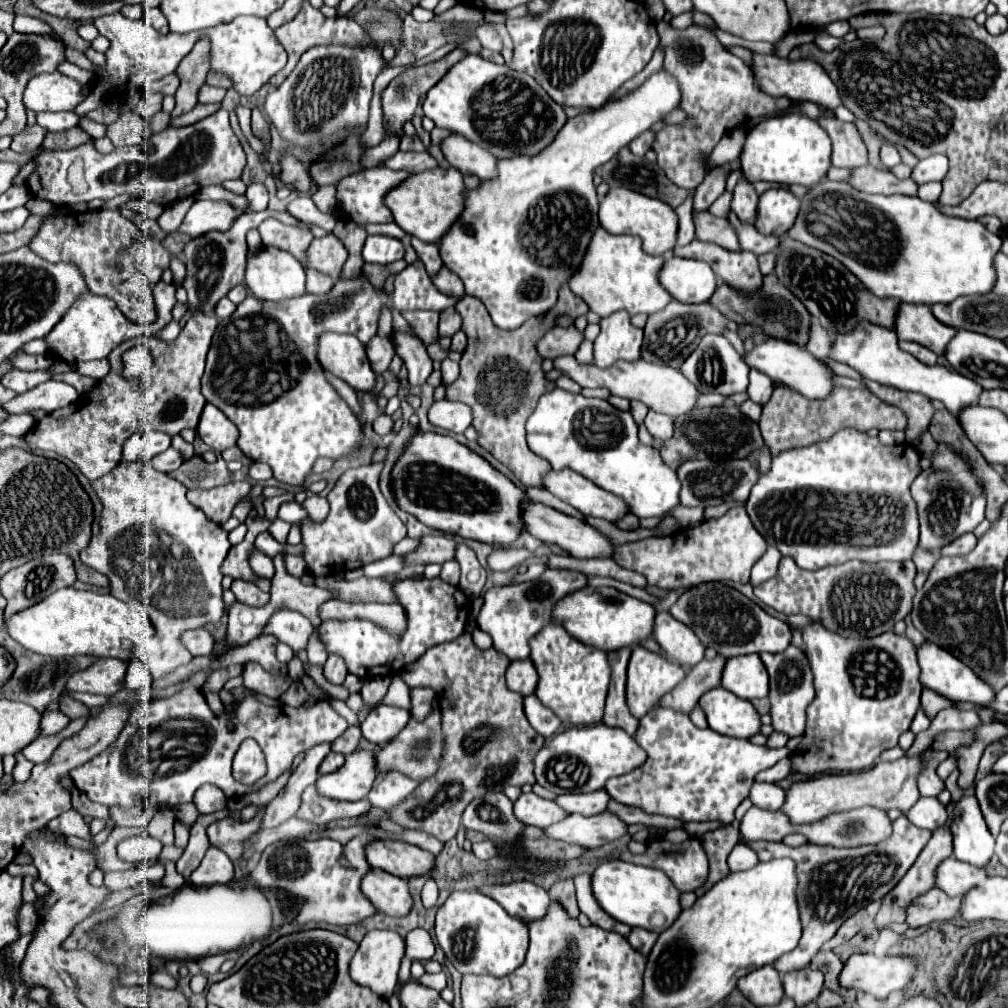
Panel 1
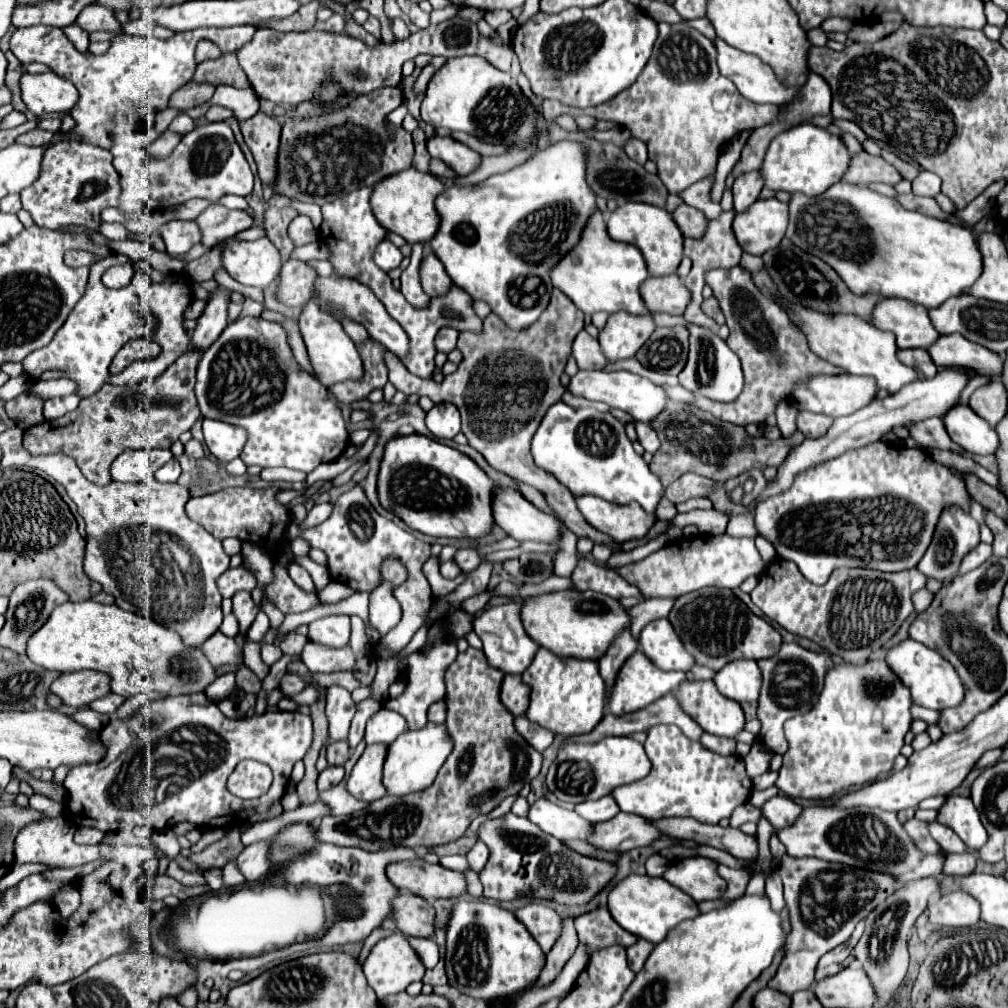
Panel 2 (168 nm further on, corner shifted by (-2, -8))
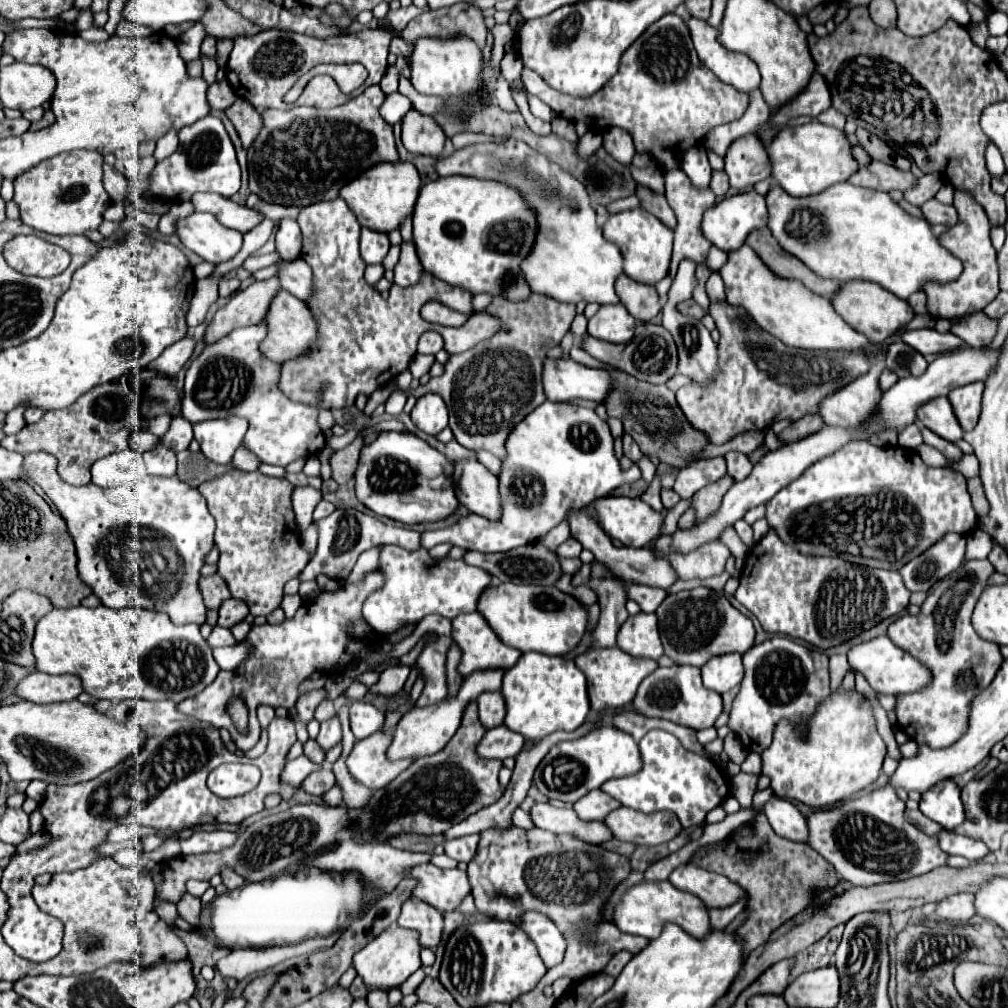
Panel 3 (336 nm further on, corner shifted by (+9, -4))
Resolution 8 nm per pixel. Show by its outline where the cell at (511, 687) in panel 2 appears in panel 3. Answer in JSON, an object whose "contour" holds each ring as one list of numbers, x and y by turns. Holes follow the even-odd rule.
{"contour":[[484,692,478,696,478,718,484,728,496,728,502,724,506,714,504,698,500,692]]}

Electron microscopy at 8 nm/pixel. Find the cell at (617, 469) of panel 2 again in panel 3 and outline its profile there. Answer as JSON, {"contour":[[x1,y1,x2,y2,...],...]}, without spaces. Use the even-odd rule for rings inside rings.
{"contour":[[544,402,510,432,506,456,500,470,500,520,468,514,456,524,438,530,426,530,420,536,424,548,450,542,464,550,508,552,512,548,534,544,568,516,568,508,584,508,592,500,606,496,610,490,640,478,640,468,622,470,614,456,614,442,606,422,594,410,572,404]]}

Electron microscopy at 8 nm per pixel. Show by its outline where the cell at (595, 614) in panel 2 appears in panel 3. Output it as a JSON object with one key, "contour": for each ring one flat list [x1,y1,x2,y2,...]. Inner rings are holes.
{"contour":[[488,586,480,594,476,608,492,624,496,636,508,646,520,648,520,652,534,650,548,656,562,656,578,646,588,624,586,608,572,594,564,594,554,586]]}

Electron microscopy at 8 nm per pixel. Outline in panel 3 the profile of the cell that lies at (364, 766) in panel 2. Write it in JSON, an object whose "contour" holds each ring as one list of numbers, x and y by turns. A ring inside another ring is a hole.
{"contour":[[376,732,364,740,358,740,348,756,348,770,364,786,378,790,388,786,398,774,402,774,412,760,388,760,386,750,392,742,392,734]]}

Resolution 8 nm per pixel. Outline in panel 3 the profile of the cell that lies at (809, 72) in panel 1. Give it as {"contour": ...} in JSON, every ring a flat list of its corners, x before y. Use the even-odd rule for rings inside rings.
{"contour":[[690,18,686,24,700,62,722,82,732,84,742,92,750,92,760,86,758,66,742,52,728,52,728,48,724,48,718,40,718,28,698,18]]}

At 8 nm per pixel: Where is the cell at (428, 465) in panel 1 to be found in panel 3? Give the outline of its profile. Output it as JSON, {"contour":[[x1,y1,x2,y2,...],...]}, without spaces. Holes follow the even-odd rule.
{"contour":[[380,432,380,436,372,444,366,444,360,452,358,468,354,474,356,498,374,514,388,516,408,526,422,524,422,522,436,522,452,514,458,506,452,472,454,472,454,464,444,454,440,454,438,450,428,446,424,440,420,440,418,436,410,432]]}

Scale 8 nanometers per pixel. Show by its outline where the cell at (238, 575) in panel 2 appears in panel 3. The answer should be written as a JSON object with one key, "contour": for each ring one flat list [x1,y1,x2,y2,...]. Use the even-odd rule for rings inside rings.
{"contour":[[218,574,208,576,208,578,200,578,198,588,202,592,202,598,204,598,204,604,208,610,218,610,220,604,230,598,230,590]]}

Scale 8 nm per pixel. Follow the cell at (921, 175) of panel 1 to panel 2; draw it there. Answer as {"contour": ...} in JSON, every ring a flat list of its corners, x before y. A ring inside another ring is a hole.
{"contour":[[921,170,919,176,913,180,913,194,919,194,919,196,935,196,939,188,941,188,939,176,927,170]]}

